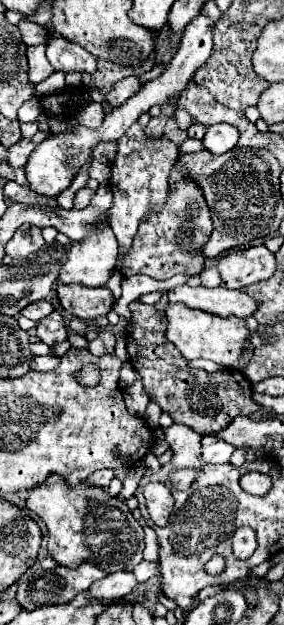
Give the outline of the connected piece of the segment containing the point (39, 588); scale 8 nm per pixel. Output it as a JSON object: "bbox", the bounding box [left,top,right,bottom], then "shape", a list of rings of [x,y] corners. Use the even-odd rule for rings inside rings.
{"bbox":[17,563,107,609],"shape":[[[81,563],[77,569],[57,565],[51,571],[37,569],[31,575],[31,569],[19,579],[17,601],[23,609],[35,609],[41,605],[57,605],[71,601],[77,593],[87,591],[89,585],[97,579],[103,579],[107,573],[93,563]]]}

